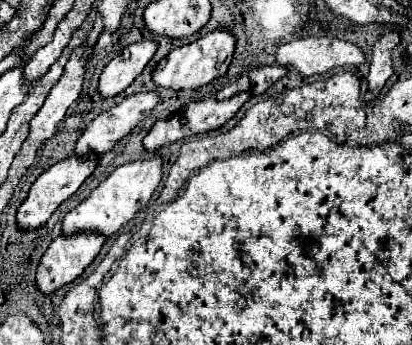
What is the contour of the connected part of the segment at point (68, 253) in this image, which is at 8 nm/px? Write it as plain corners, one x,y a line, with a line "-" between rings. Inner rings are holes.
82,231
72,237
60,235
50,243
36,271
38,289
46,295
74,281
100,253
106,237
96,231

